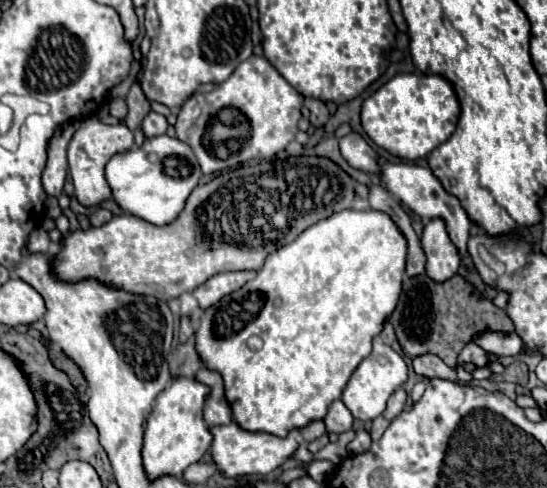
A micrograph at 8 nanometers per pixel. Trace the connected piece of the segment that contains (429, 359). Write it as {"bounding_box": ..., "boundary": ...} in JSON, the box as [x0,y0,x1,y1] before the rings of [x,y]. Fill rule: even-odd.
{"bounding_box":[413,354,457,380],"boundary":[[[423,354],[423,356],[417,356],[413,360],[413,368],[419,376],[425,376],[425,378],[445,378],[445,380],[457,380],[455,376],[455,368],[449,368],[439,356],[435,354]]]}

